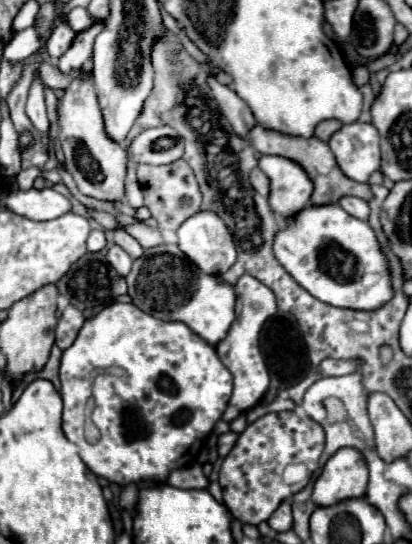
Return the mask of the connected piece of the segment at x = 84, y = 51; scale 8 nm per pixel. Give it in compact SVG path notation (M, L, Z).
M92 24L88 30L78 32L68 52L64 52L58 58L58 70L62 74L70 74L74 68L80 70L82 78L92 78L92 46L98 32L104 28L104 24Z

